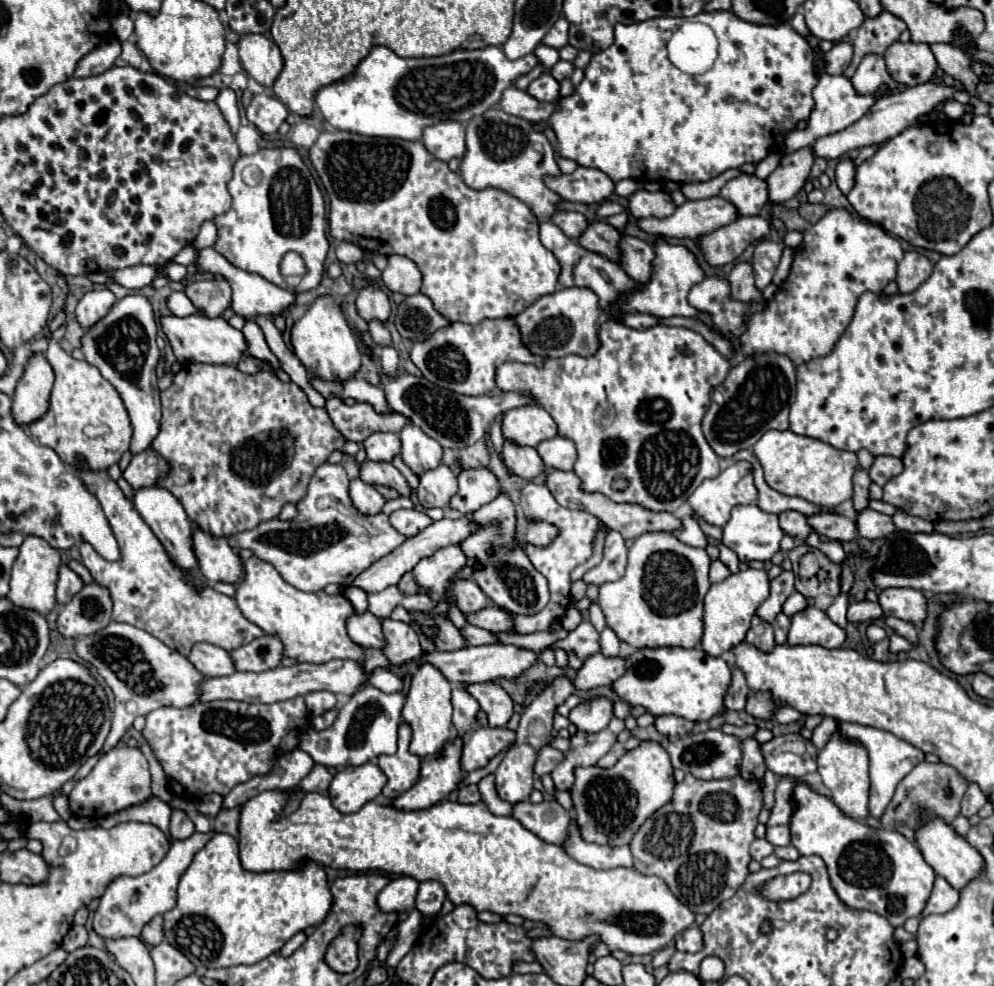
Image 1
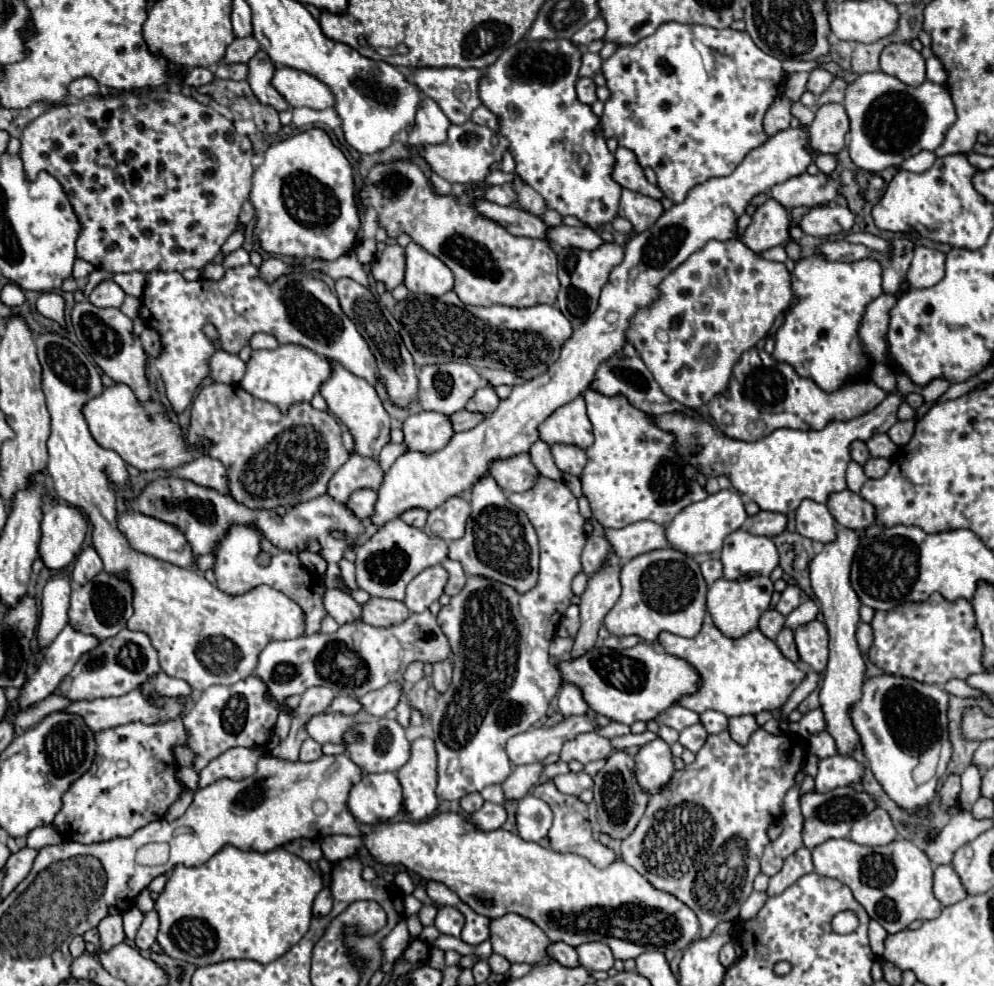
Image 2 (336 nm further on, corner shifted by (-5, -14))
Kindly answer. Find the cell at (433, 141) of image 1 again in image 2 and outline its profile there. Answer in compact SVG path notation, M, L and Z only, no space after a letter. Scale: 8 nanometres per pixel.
M425 98L417 112L415 126L409 134L409 144L415 148L443 144L447 140L449 126L451 126L451 120L445 116L445 112L431 98Z

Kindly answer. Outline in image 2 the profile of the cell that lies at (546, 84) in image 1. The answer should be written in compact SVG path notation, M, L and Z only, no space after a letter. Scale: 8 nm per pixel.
M579 78L577 84L575 84L575 90L577 90L577 96L583 104L593 104L597 100L595 84L593 84L591 78Z

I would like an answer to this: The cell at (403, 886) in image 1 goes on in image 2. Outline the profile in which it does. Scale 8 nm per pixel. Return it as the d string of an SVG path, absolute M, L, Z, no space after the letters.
M401 918L397 926L389 932L389 936L381 942L385 950L385 960L397 960L403 950L409 946L409 930L407 930L407 918Z

